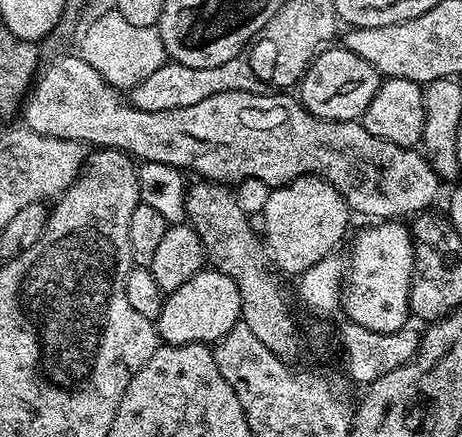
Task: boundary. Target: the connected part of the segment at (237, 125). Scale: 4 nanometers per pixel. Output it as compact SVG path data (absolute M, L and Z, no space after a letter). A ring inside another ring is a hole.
M79 54L64 55L61 59L56 59L52 64L45 66L39 72L34 86L22 108L23 122L34 133L42 133L46 137L58 137L66 141L78 141L92 149L111 149L113 151L125 151L126 154L135 156L137 160L145 163L158 162L162 165L168 165L183 169L185 172L197 171L199 178L204 181L213 183L223 183L225 185L237 185L244 178L258 178L264 181L265 185L270 188L281 187L284 183L294 181L303 175L317 175L319 179L325 179L334 189L338 189L340 196L346 201L349 212L360 215L369 215L372 221L398 221L404 216L415 216L417 213L424 213L429 210L428 207L436 199L442 187L442 180L434 173L434 169L428 160L424 158L419 150L410 147L399 147L390 141L382 141L382 137L374 137L364 128L363 122L360 121L333 121L333 119L320 119L314 113L310 113L304 108L299 98L292 93L273 93L270 95L259 95L258 93L246 93L245 91L227 91L226 93L216 93L214 97L206 97L206 101L198 101L198 105L186 105L178 109L162 109L161 111L140 111L131 101L129 101L119 90L112 87L98 73L97 69L91 68L90 65L80 58Z

